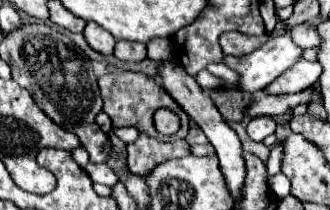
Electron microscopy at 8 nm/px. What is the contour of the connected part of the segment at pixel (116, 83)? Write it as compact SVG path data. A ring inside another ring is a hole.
M111 71L99 77L99 89L101 89L101 97L103 97L103 111L111 117L113 127L135 127L159 141L179 141L185 139L187 131L189 131L189 121L191 117L179 107L179 103L175 99L171 99L171 95L167 95L167 91L149 75L145 73L137 73L137 71ZM159 107L169 107L171 111L175 111L181 117L181 129L173 135L161 135L155 125L153 125L153 113Z

